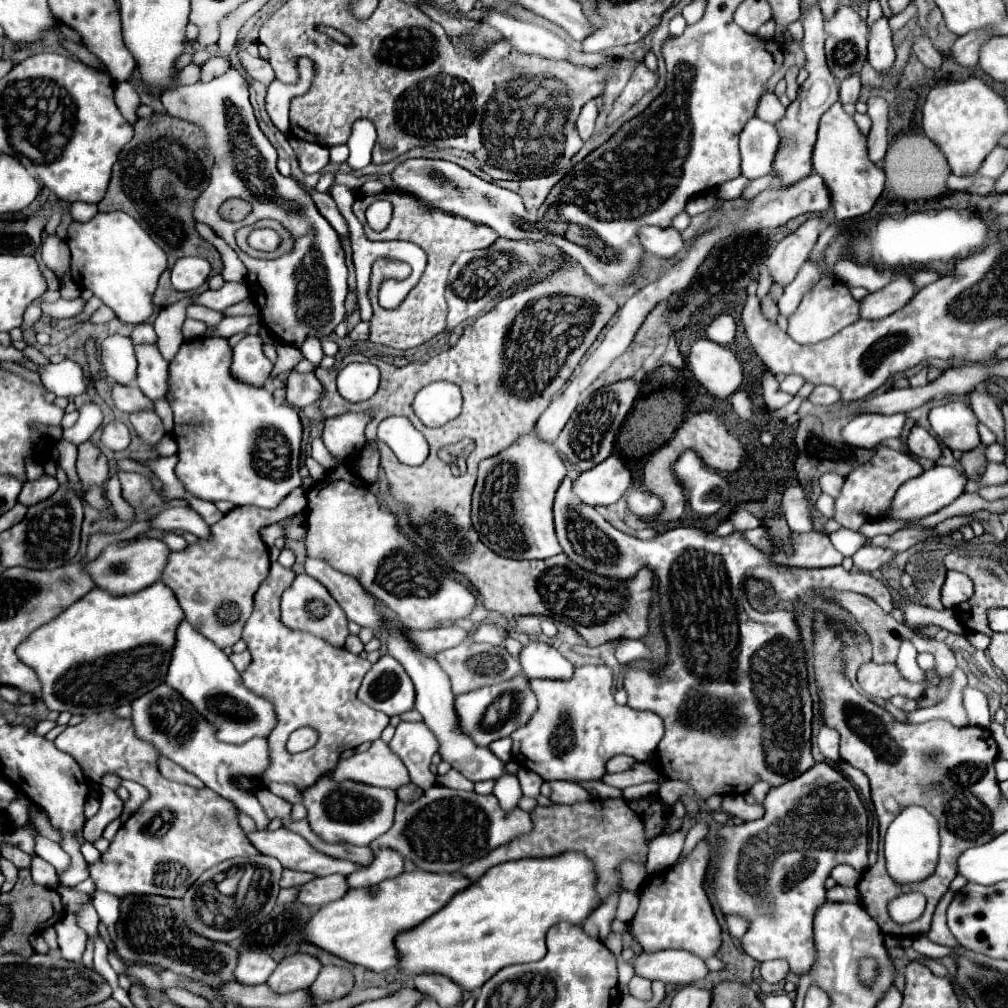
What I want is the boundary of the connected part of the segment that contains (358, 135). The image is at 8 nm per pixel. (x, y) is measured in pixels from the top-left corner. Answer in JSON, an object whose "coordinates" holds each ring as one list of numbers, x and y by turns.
{"coordinates":[[358,120,352,128,352,136,346,142,346,146,350,148,350,156,346,160,350,168,360,170,370,164,374,140,376,140,374,124,370,120]]}

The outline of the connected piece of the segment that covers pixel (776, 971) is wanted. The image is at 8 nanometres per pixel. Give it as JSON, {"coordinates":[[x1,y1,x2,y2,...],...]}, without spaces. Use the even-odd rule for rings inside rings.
{"coordinates":[[772,960,772,962,762,962,760,964,760,974,770,984,776,984,782,978,786,978,788,972,790,972,790,968,788,968,786,960]]}

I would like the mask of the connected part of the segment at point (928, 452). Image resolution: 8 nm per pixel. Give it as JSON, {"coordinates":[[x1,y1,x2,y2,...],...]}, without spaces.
{"coordinates":[[914,426,910,430,910,434,908,434,908,448,910,448,910,454,916,456,916,458,936,460,940,456,938,442,922,426]]}

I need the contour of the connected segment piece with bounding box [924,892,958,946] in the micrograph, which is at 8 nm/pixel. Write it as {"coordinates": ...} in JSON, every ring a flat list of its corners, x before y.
{"coordinates":[[948,892,936,906,934,910,934,916,932,916,932,924,930,924,930,930,924,934,928,940,936,942,936,944,948,944,948,946,958,946,958,942,954,940,954,936,950,934,948,926,946,926,946,908,952,900,954,892]]}

